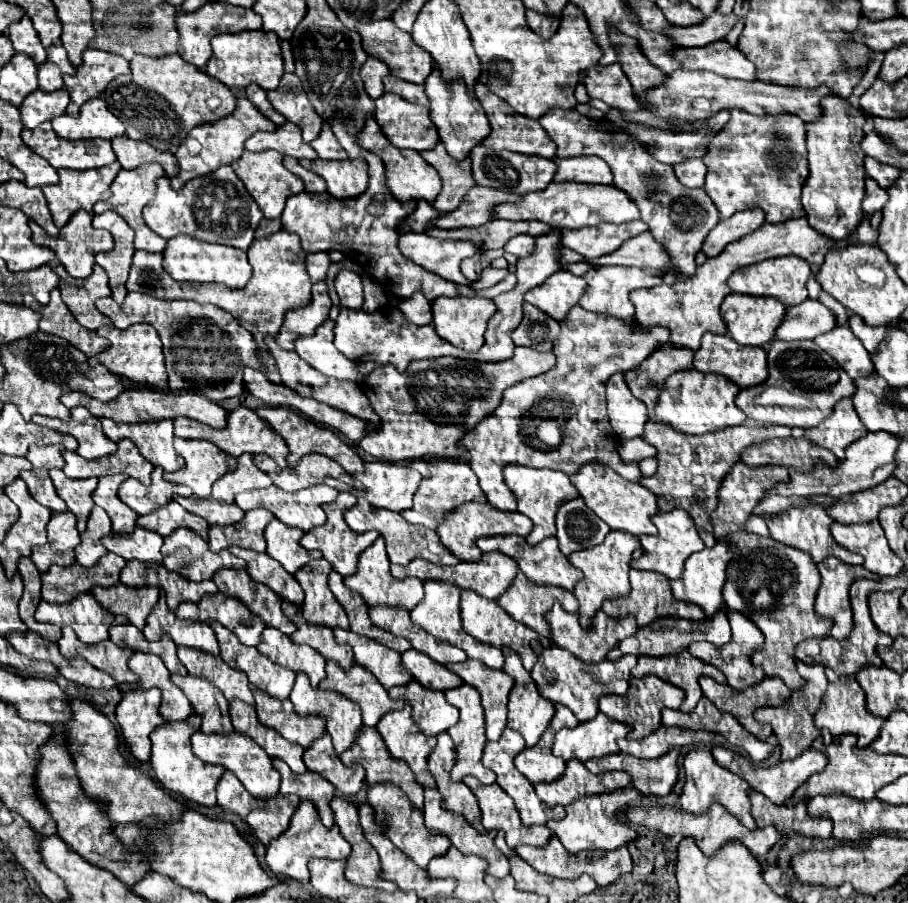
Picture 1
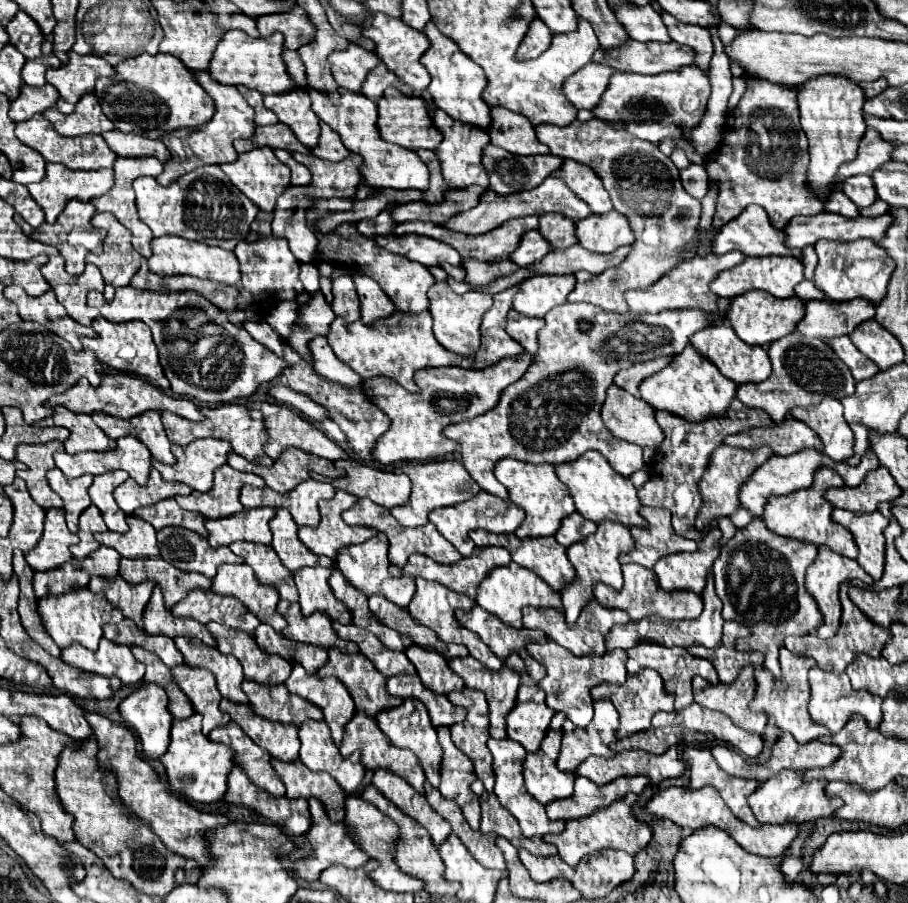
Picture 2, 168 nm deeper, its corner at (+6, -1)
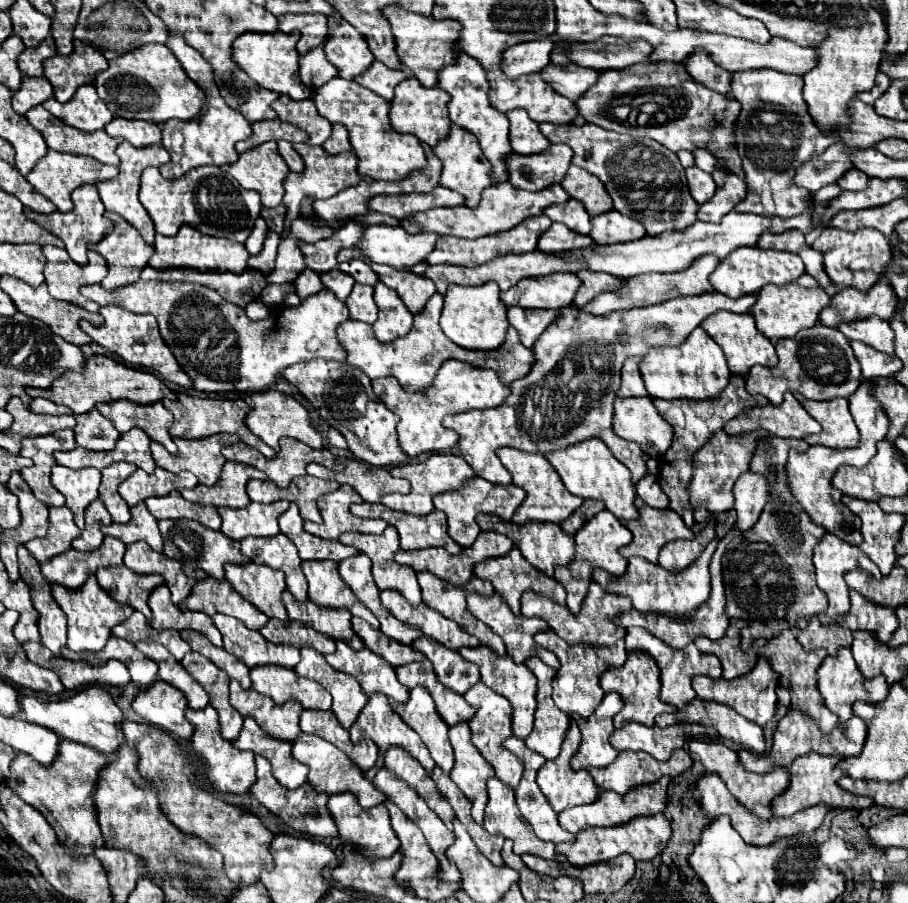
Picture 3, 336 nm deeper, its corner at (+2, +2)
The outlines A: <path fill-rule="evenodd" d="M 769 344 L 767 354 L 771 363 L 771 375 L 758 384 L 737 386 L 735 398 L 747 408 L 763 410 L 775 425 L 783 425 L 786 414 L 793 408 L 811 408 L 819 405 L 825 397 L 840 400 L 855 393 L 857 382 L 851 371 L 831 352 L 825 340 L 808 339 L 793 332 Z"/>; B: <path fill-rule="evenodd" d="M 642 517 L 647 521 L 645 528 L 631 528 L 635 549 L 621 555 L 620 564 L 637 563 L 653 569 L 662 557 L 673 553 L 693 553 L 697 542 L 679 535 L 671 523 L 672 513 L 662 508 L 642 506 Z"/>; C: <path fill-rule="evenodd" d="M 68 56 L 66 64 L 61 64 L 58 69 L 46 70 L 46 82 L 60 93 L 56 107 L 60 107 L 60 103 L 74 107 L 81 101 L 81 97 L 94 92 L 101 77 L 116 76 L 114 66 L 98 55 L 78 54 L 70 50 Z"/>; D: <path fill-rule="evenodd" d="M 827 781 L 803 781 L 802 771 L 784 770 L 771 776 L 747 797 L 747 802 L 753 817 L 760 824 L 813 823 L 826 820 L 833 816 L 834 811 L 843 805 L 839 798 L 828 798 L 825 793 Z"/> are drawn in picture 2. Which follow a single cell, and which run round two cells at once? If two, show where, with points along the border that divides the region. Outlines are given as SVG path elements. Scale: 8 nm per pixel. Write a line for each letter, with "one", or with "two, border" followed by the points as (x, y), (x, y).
A: one
B: one
C: one
D: one

